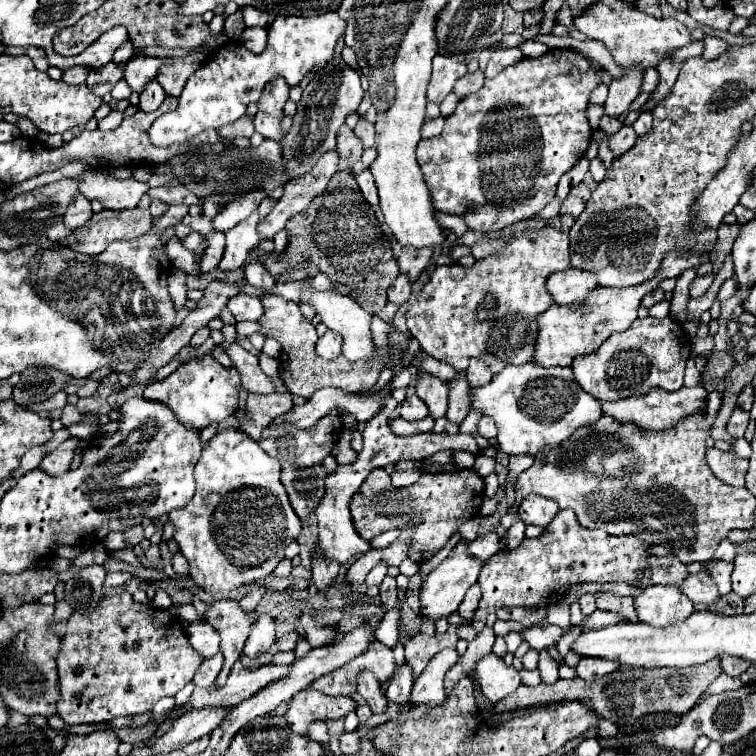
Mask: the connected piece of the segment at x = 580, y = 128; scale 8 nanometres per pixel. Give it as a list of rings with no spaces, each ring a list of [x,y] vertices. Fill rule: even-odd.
[[[551,49],[543,57],[537,57],[537,59],[525,57],[519,63],[505,67],[497,77],[485,79],[485,85],[477,93],[471,93],[465,99],[461,99],[457,103],[457,109],[453,111],[453,115],[449,115],[445,119],[445,127],[443,127],[441,135],[431,137],[431,139],[421,139],[419,145],[417,145],[417,163],[419,163],[421,171],[423,171],[423,179],[425,179],[427,187],[431,191],[433,207],[437,211],[461,217],[471,231],[501,231],[501,229],[505,229],[505,227],[509,227],[509,225],[513,225],[517,221],[535,217],[555,197],[557,183],[559,183],[561,175],[567,173],[585,155],[585,151],[587,151],[587,147],[591,143],[591,127],[587,123],[585,109],[587,109],[589,93],[601,83],[601,75],[597,73],[597,69],[599,69],[599,63],[587,61],[583,55],[579,55],[579,53],[571,51],[571,49]]]

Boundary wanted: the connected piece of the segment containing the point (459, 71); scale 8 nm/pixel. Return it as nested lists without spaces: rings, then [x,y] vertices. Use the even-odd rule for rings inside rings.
[[[435,55],[433,57],[433,73],[431,73],[429,89],[427,89],[427,101],[441,103],[447,97],[447,93],[453,89],[455,81],[459,77],[463,77],[465,73],[467,73],[465,63],[451,61],[443,55]]]

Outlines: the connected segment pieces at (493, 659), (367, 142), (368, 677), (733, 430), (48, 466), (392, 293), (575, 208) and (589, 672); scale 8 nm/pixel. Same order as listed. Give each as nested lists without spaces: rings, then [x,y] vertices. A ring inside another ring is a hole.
[[[495,653],[485,655],[477,663],[475,673],[483,695],[493,703],[499,703],[503,697],[509,697],[521,685],[519,671],[513,665],[507,667],[505,661]]]
[[[359,119],[357,127],[355,127],[355,135],[363,141],[363,147],[365,147],[365,149],[373,147],[373,141],[375,141],[375,127],[373,127],[371,123],[365,123],[365,121]]]
[[[363,671],[363,673],[359,675],[357,683],[359,683],[359,685],[357,685],[357,693],[359,693],[359,697],[363,697],[363,699],[367,701],[367,705],[371,707],[371,711],[373,711],[373,713],[385,711],[385,707],[387,707],[387,697],[381,693],[381,687],[379,687],[375,675],[369,673],[369,671]]]
[[[735,407],[731,417],[729,417],[729,423],[727,423],[727,433],[731,437],[743,437],[747,425],[749,425],[749,413],[739,409],[739,407]]]
[[[69,437],[53,453],[45,455],[45,459],[41,461],[41,469],[51,477],[57,477],[57,475],[63,475],[65,471],[69,471],[69,465],[73,461],[73,449],[77,447],[77,441],[79,441],[77,437]]]
[[[399,273],[399,277],[387,289],[387,299],[393,301],[395,305],[401,305],[401,303],[405,303],[405,301],[411,299],[411,293],[413,293],[413,289],[411,289],[409,277],[403,277],[403,273]]]
[[[569,195],[561,205],[561,215],[567,213],[567,215],[573,215],[573,217],[579,217],[583,213],[583,209],[585,209],[585,201],[575,197],[575,195]]]
[[[581,657],[577,665],[577,675],[585,681],[593,681],[595,677],[607,675],[619,669],[619,661],[603,661],[601,657]]]

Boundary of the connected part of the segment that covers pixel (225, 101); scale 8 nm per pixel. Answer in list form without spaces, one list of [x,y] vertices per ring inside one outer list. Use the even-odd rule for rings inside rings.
[[[335,11],[313,17],[277,15],[269,27],[267,49],[261,55],[247,51],[239,41],[223,45],[223,49],[217,49],[219,55],[211,55],[207,63],[187,79],[187,95],[179,97],[177,109],[153,121],[149,141],[155,147],[183,145],[205,129],[221,129],[223,125],[237,121],[245,115],[249,103],[259,101],[263,87],[271,79],[285,77],[289,85],[297,85],[311,69],[321,69],[331,61],[337,37],[343,31],[345,21]]]

